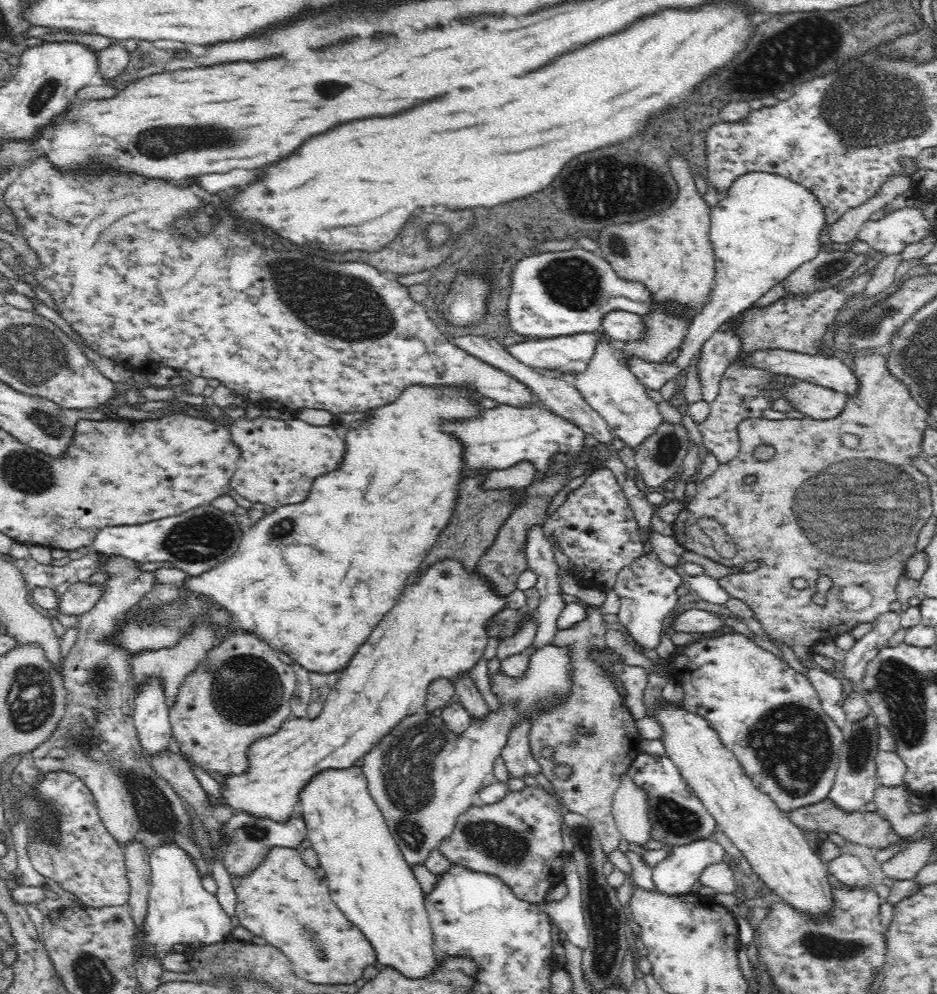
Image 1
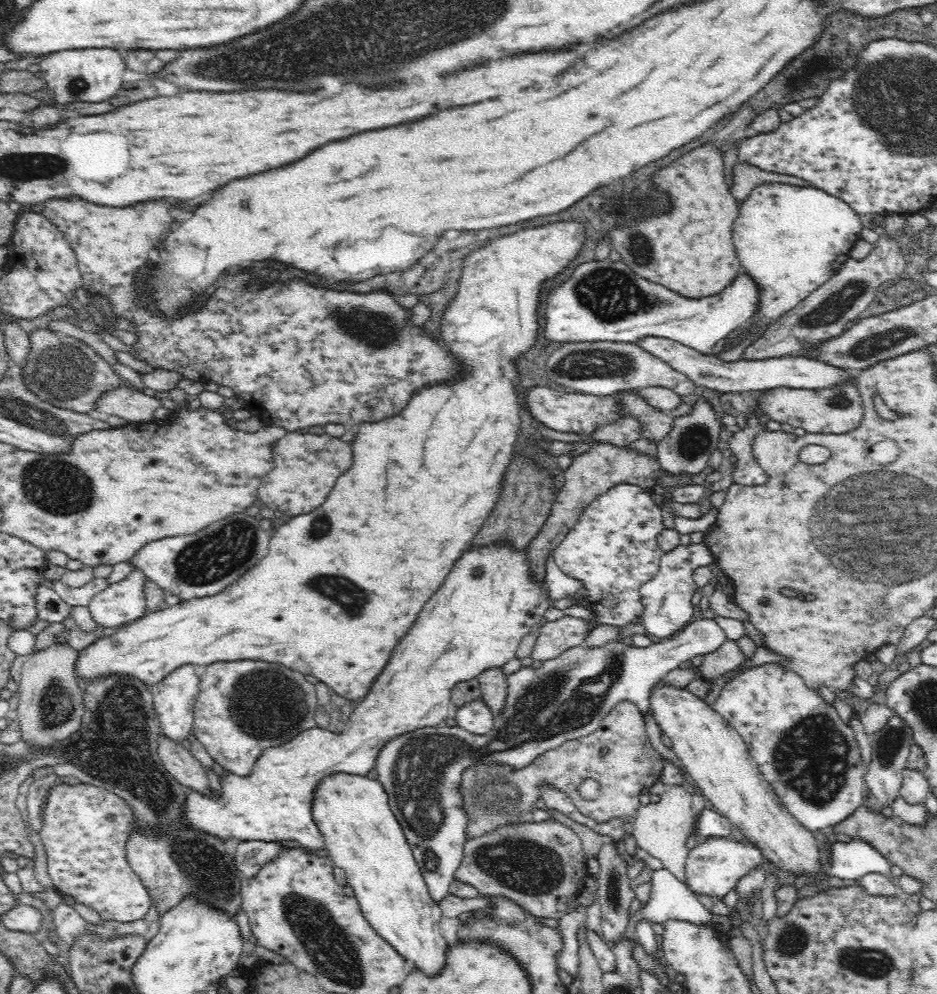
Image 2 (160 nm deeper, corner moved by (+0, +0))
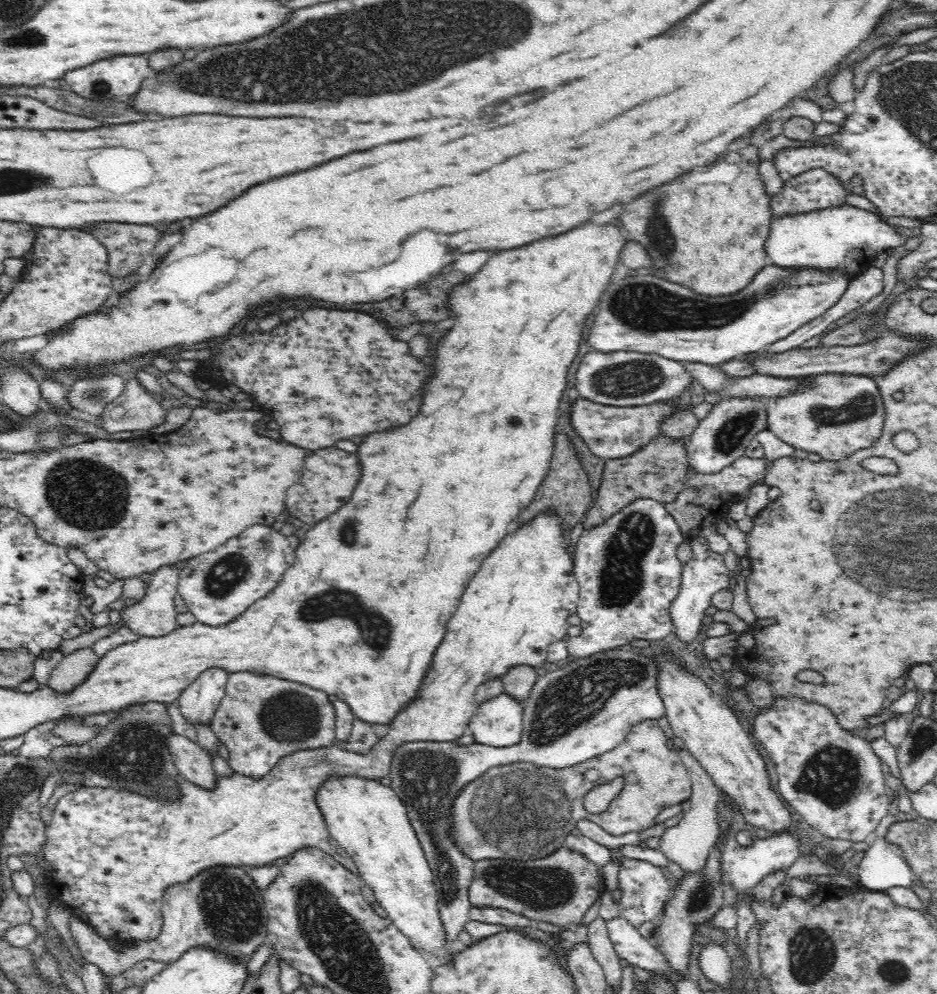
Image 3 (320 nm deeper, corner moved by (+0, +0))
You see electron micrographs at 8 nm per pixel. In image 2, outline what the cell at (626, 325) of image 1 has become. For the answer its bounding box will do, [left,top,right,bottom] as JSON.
[639,337,852,393]

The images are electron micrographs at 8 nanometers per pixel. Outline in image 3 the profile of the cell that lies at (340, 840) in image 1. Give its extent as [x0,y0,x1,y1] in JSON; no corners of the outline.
[315,775,448,958]

